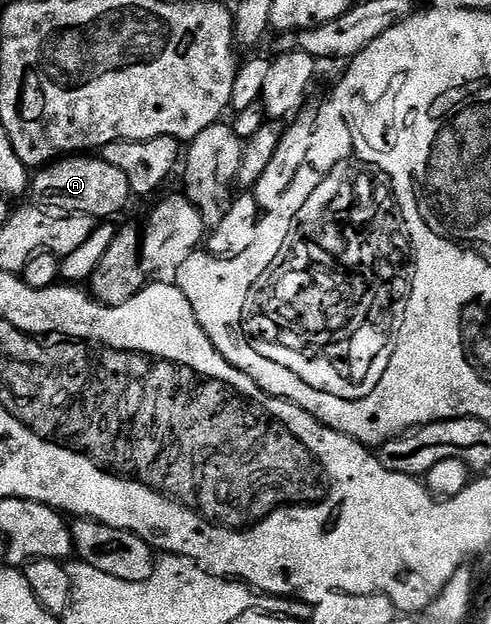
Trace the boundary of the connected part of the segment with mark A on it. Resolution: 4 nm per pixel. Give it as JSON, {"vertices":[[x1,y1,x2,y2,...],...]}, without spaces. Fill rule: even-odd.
{"vertices":[[77,153,71,157,61,157,37,170,30,179,30,195,37,204,60,213,77,211,83,215,101,217,116,215,128,199,133,198,126,173,114,169,103,157,93,157,88,153]]}

